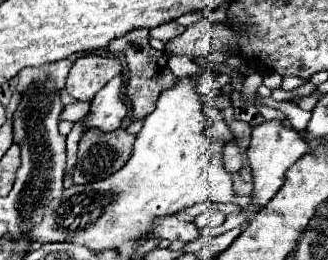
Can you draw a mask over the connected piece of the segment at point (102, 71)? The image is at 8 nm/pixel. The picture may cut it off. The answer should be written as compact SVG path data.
M86 53L74 61L66 81L66 91L78 101L92 101L102 85L120 71L122 63L116 55Z

